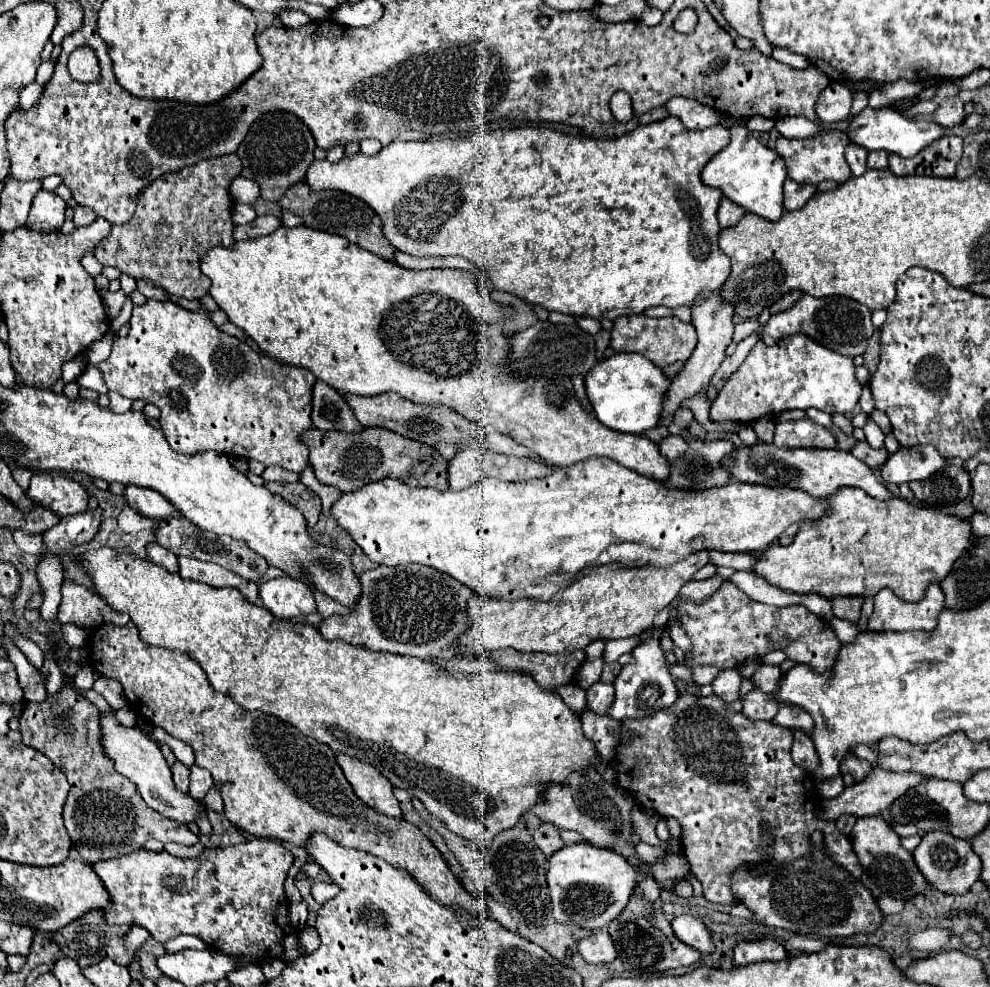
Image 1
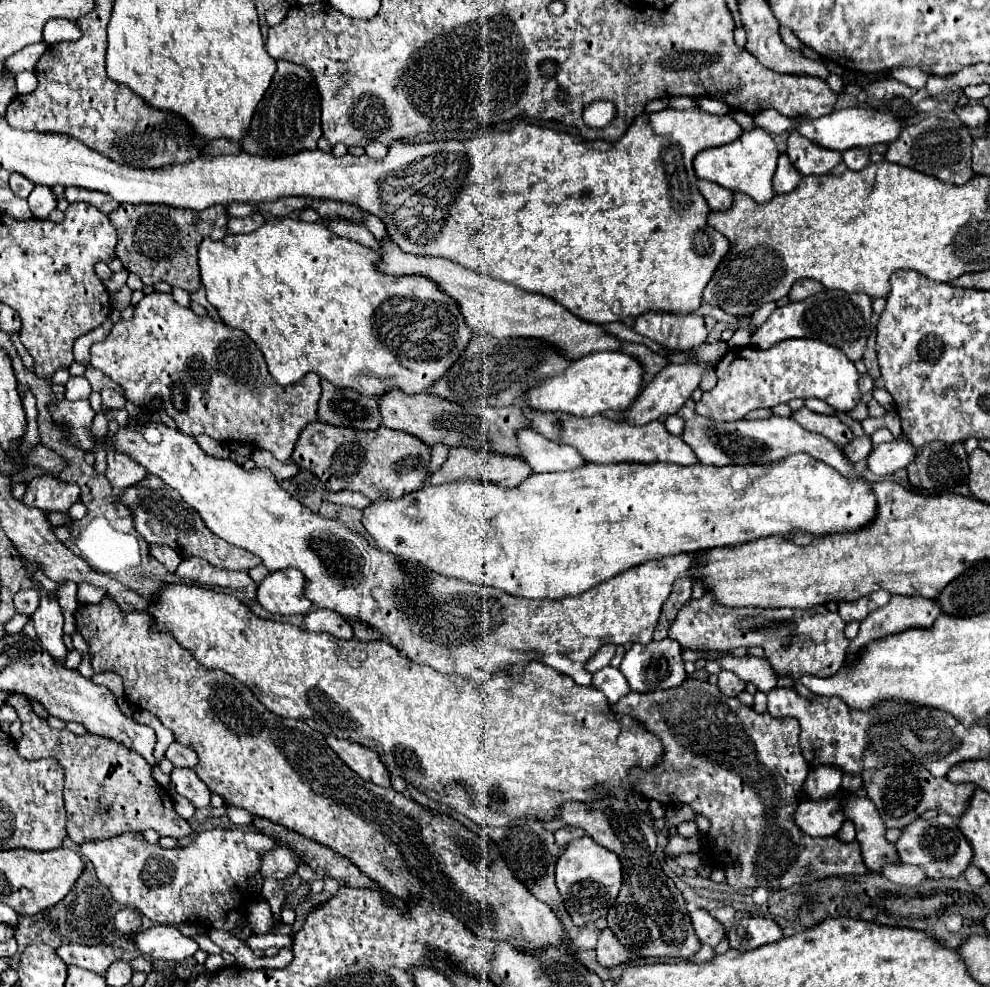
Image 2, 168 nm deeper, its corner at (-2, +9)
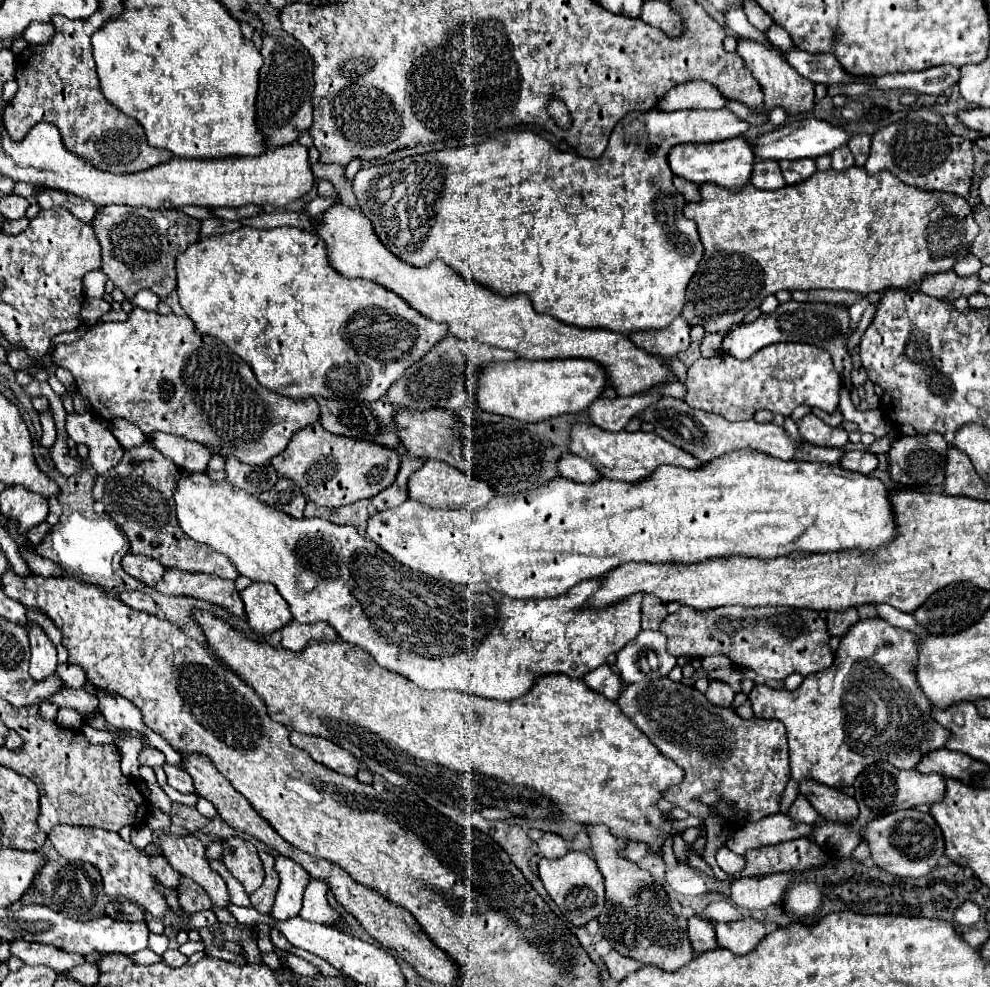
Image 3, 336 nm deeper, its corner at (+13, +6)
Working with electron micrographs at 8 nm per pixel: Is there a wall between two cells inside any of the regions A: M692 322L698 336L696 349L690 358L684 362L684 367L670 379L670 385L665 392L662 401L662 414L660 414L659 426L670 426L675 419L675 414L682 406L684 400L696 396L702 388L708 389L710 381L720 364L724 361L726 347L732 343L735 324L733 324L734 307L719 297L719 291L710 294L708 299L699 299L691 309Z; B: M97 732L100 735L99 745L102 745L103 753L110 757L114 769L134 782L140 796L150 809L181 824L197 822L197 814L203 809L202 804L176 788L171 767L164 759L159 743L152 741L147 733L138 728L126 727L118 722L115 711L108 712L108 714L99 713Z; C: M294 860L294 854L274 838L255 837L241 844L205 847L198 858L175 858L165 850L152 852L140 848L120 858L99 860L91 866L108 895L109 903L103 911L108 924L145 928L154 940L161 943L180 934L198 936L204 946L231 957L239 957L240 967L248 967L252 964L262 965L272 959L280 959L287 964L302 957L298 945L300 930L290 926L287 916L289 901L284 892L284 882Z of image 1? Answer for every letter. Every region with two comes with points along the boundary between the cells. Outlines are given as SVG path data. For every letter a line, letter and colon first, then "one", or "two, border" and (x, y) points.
A: one
B: one
C: one

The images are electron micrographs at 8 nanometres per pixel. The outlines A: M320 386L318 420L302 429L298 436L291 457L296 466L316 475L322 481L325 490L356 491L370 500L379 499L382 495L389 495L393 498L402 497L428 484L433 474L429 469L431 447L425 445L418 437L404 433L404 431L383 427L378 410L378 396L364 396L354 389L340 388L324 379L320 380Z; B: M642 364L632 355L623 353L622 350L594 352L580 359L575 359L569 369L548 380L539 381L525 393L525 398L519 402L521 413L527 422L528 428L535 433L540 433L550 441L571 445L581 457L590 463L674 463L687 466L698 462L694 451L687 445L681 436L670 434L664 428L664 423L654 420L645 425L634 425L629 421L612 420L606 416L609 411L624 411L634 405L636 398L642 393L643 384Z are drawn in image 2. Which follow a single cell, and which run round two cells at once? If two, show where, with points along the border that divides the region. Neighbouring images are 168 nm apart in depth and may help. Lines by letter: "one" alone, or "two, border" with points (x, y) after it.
A: two, border (318, 420), (335, 426), (357, 429), (373, 429), (381, 426)
B: two, border (524, 398), (534, 408), (541, 410), (556, 410), (578, 416), (605, 414)

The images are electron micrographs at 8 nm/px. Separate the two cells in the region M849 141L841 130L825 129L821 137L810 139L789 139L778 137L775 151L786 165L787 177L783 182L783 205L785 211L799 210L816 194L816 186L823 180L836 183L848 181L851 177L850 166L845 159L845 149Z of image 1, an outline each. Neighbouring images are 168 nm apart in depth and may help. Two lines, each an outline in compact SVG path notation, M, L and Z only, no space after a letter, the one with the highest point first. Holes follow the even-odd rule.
M825 129L825 133L817 138L789 139L780 136L776 142L775 151L785 162L787 177L799 184L810 184L816 187L823 180L843 183L851 177L850 166L845 159L845 149L848 144L849 141L845 132Z
M786 177L783 182L783 205L785 211L799 210L816 194L816 187L810 184L799 184Z

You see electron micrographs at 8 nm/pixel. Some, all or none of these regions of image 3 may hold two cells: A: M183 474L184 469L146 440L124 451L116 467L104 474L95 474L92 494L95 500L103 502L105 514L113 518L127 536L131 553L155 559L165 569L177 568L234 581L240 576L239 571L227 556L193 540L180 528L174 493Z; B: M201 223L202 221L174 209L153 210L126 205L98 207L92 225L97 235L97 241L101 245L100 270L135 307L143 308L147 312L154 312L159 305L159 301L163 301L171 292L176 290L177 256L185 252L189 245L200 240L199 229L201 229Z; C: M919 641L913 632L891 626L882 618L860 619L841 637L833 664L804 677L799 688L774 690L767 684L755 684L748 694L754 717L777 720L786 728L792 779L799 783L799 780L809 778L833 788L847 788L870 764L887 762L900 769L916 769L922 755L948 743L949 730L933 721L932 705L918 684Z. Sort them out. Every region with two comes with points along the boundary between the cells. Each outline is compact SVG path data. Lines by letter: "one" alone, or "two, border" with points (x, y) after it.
A: one
B: two, border (128, 299), (141, 289), (146, 288), (160, 300)
C: one

